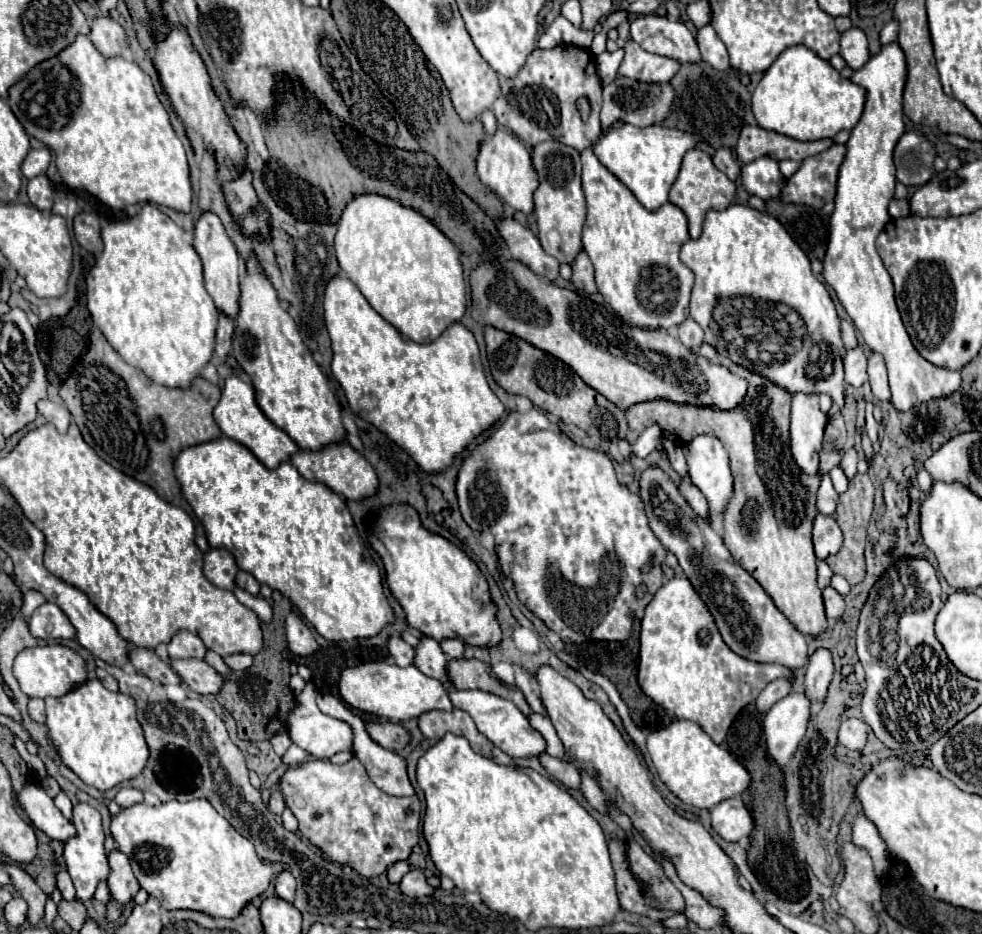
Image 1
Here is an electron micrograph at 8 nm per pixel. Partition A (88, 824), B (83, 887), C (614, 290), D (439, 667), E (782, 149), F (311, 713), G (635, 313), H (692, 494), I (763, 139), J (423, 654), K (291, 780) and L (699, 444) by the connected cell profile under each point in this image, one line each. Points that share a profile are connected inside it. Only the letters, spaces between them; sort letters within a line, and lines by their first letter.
A B
C G
D J
E I
F
H
K
L

